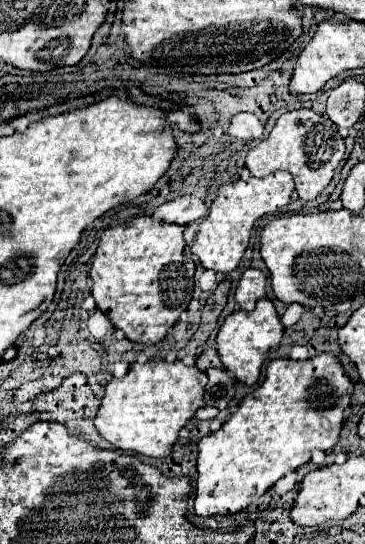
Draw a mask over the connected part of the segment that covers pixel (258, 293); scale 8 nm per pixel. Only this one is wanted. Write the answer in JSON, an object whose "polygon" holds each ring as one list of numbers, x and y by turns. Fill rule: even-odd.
{"polygon":[[248,268,238,282,234,300,240,304,242,310,254,310,256,300,262,298,264,294,266,294,266,276,256,268]]}

